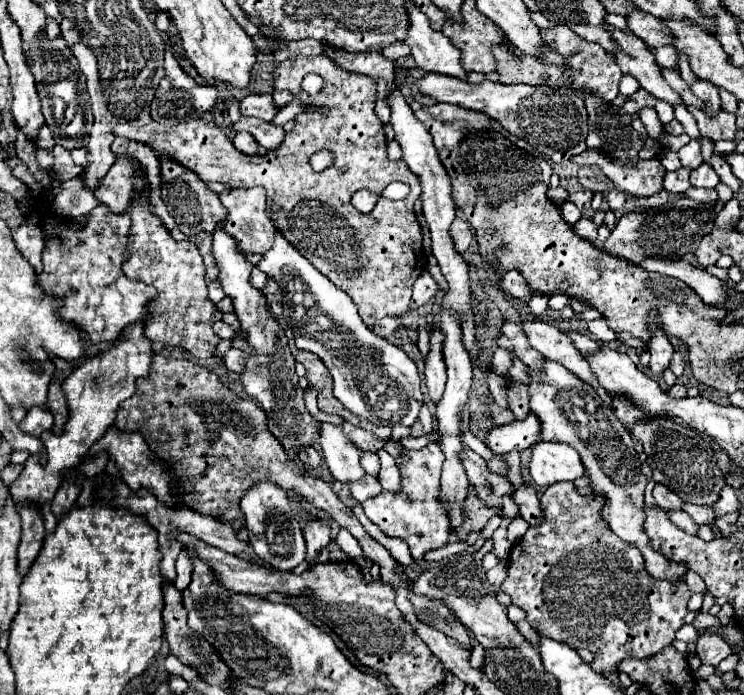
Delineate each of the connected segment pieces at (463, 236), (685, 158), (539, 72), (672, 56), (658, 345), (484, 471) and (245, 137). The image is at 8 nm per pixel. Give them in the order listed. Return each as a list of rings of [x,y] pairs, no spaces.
[[[456,218],[450,226],[450,236],[453,238],[456,251],[463,253],[473,238],[470,224],[461,218]]]
[[[688,142],[686,146],[682,146],[678,150],[678,158],[680,158],[682,166],[688,166],[688,168],[698,168],[698,164],[704,162],[698,142]]]
[[[504,40],[494,48],[494,56],[498,60],[496,72],[500,72],[500,82],[502,84],[548,84],[548,86],[564,86],[566,78],[558,68],[550,68],[544,64],[538,64],[534,56],[518,52],[514,44]]]
[[[662,46],[662,48],[652,48],[656,62],[664,68],[672,68],[678,70],[678,52],[674,46]]]
[[[650,320],[650,330],[652,330],[652,340],[648,342],[650,372],[654,376],[660,376],[670,366],[670,360],[672,360],[672,354],[674,354],[674,346],[668,342],[666,334],[660,330],[656,320]]]
[[[466,448],[466,456],[464,456],[464,468],[468,474],[470,486],[476,490],[476,496],[486,506],[500,506],[506,494],[512,496],[514,488],[512,488],[510,480],[502,474],[490,472],[488,462],[468,448]]]
[[[238,132],[238,134],[234,136],[232,144],[234,144],[236,150],[240,150],[240,152],[244,152],[244,154],[256,154],[256,148],[258,148],[256,140],[254,140],[252,134],[248,134],[248,132]]]

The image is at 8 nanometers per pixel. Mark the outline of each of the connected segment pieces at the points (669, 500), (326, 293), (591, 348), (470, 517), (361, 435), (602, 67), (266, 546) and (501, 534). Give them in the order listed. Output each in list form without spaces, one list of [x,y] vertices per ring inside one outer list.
[[[656,484],[654,486],[654,500],[660,508],[666,508],[666,510],[682,510],[682,500],[670,492],[668,488],[662,488],[662,484]]]
[[[276,232],[274,246],[262,254],[262,260],[258,262],[258,268],[266,272],[270,278],[276,280],[276,284],[282,288],[284,294],[284,316],[294,332],[296,346],[300,350],[308,350],[316,354],[326,368],[330,370],[334,378],[334,396],[344,404],[346,410],[350,410],[354,416],[368,420],[376,426],[412,426],[418,418],[418,412],[424,404],[424,394],[420,388],[420,376],[416,370],[416,364],[402,352],[398,346],[388,342],[386,338],[376,336],[370,332],[362,318],[356,312],[354,302],[350,296],[346,296],[340,288],[336,288],[324,274],[320,274],[312,262],[308,262],[284,236],[282,232]]]
[[[564,328],[562,332],[570,334],[570,340],[574,342],[576,348],[580,348],[582,354],[594,354],[594,352],[600,350],[600,346],[598,346],[590,336],[582,336],[582,334],[578,334],[578,332],[574,332],[574,330],[566,330],[566,328]]]
[[[472,488],[468,490],[468,496],[466,496],[462,508],[464,508],[466,524],[464,524],[462,528],[458,528],[458,532],[456,532],[460,540],[464,540],[470,530],[480,532],[480,530],[488,524],[488,520],[490,520],[492,516],[500,514],[500,508],[486,508],[486,506],[474,496],[474,490],[472,490]]]
[[[342,422],[342,430],[344,430],[344,434],[346,434],[354,444],[358,444],[362,450],[378,452],[378,450],[384,446],[384,442],[382,442],[380,438],[376,438],[372,432],[366,432],[366,430],[362,430],[360,426],[354,426],[354,424],[350,424],[350,422]]]
[[[556,26],[554,30],[544,30],[544,32],[546,32],[546,40],[550,40],[550,44],[554,44],[554,48],[558,48],[558,52],[562,52],[562,56],[568,56],[570,68],[572,68],[570,82],[574,84],[574,88],[586,86],[588,90],[594,90],[594,94],[600,94],[608,102],[612,102],[618,96],[618,84],[620,84],[622,72],[620,72],[614,56],[606,54],[600,48],[600,44],[582,40],[576,32],[572,32],[566,26]]]
[[[254,482],[240,500],[240,510],[244,512],[248,536],[254,552],[266,560],[272,568],[278,570],[294,570],[306,558],[306,544],[302,536],[302,528],[296,512],[292,510],[292,502],[288,494],[272,484],[272,482]]]
[[[504,515],[501,516],[502,522],[492,536],[494,542],[492,551],[496,554],[500,562],[508,558],[512,548],[512,544],[507,539],[507,527],[514,520],[514,518],[507,518]]]

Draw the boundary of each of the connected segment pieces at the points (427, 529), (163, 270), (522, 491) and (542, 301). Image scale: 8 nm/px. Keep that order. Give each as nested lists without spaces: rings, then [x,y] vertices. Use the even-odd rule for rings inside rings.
[[[428,444],[422,450],[406,450],[404,466],[400,468],[402,486],[400,494],[380,492],[376,498],[362,502],[366,516],[386,534],[402,538],[414,558],[422,558],[426,550],[442,548],[448,542],[450,520],[446,510],[438,504],[440,488],[440,468],[442,468],[442,450],[438,444]]]
[[[150,186],[136,190],[130,200],[128,214],[132,216],[128,236],[128,260],[124,262],[124,274],[128,278],[146,282],[156,288],[154,300],[148,304],[146,336],[152,342],[166,346],[178,346],[192,352],[196,358],[210,358],[220,338],[214,334],[212,324],[222,318],[222,312],[208,298],[206,290],[206,268],[194,242],[178,242],[166,230],[162,220],[154,216],[150,204]]]
[[[524,484],[522,488],[518,488],[514,492],[514,502],[520,508],[520,516],[530,524],[530,526],[540,526],[542,520],[542,508],[540,508],[540,500],[536,496],[536,490],[528,484]]]
[[[532,296],[530,302],[528,302],[530,314],[532,314],[534,318],[540,318],[540,316],[546,312],[546,302],[548,302],[548,296]]]

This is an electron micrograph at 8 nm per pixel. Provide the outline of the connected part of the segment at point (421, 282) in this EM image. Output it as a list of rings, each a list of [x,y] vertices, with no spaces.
[[[426,270],[426,272],[416,280],[416,284],[414,284],[414,296],[412,296],[412,304],[410,304],[410,310],[408,310],[408,312],[412,312],[412,310],[416,310],[418,306],[426,304],[436,292],[438,292],[438,284],[436,284],[436,280],[432,278],[432,274]]]

